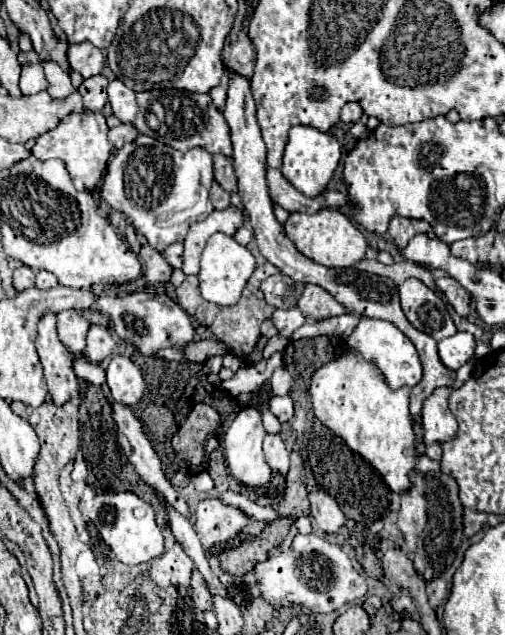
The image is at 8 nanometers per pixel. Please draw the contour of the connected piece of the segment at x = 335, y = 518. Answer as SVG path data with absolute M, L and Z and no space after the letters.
M312 491L308 493L312 519L324 533L336 533L344 525L344 513L338 503L326 491Z

